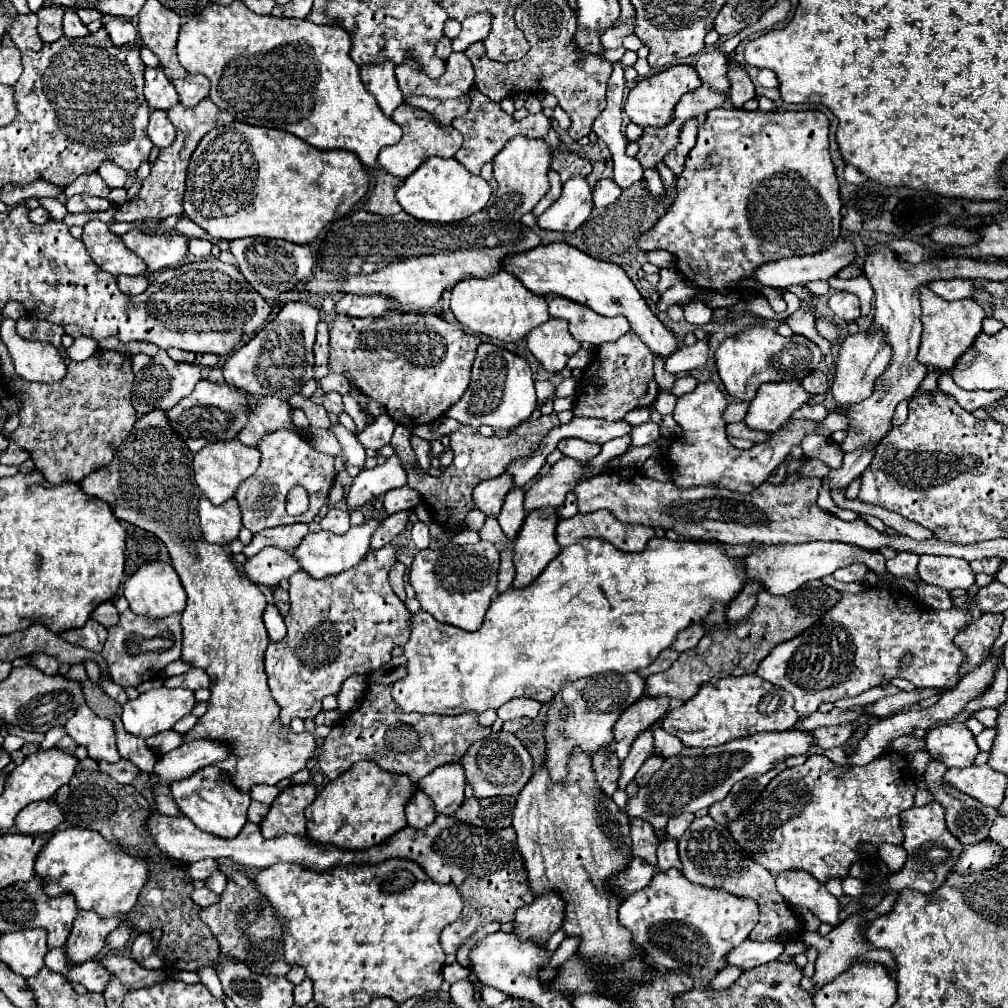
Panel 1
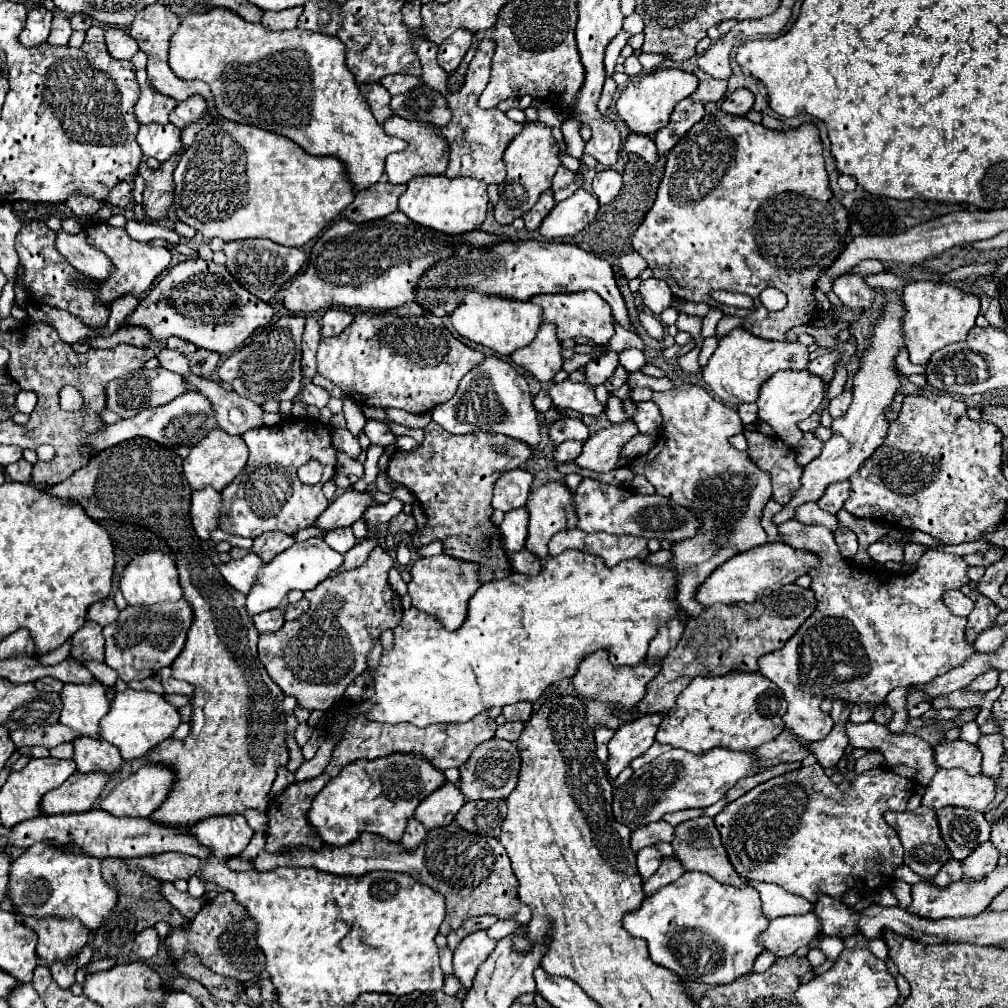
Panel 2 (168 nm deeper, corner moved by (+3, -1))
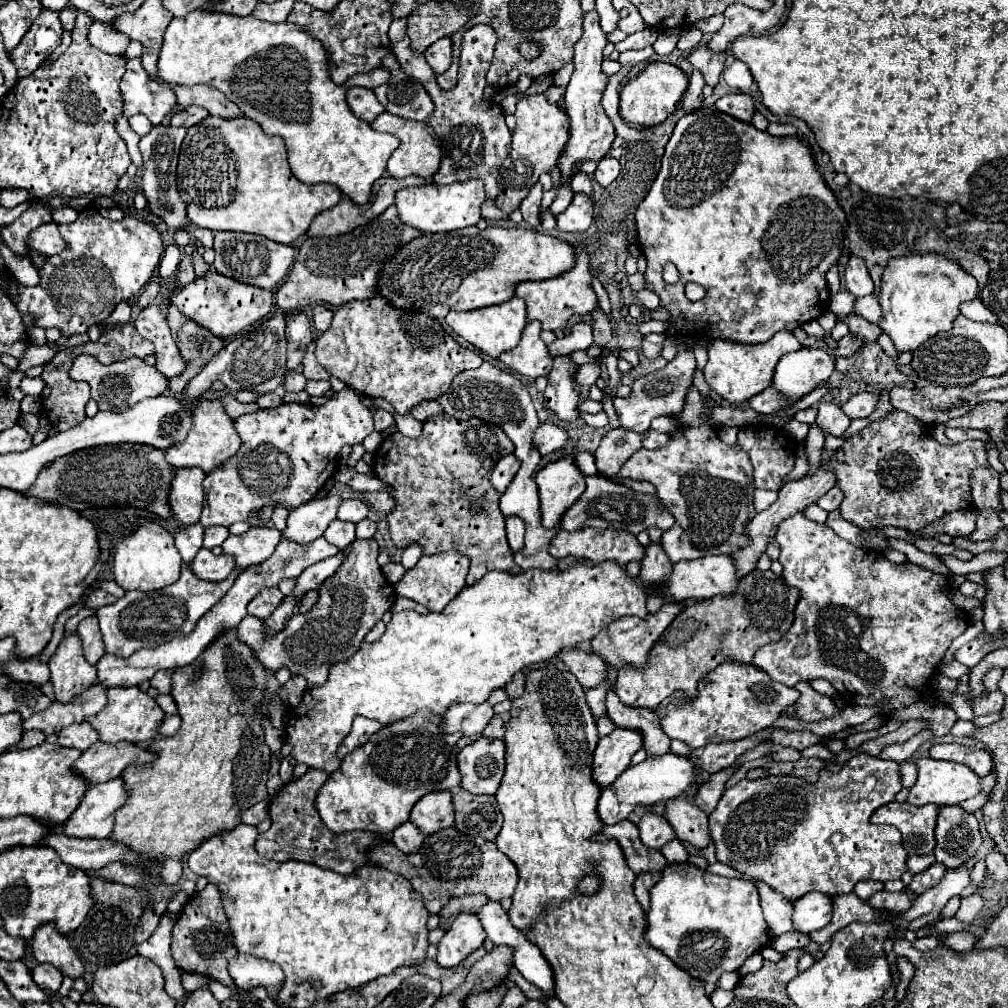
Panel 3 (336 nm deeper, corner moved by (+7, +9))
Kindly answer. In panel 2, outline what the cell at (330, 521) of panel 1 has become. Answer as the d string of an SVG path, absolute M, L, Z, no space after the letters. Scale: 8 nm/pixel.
M348 526L348 528L328 530L328 532L324 532L322 538L324 538L336 552L342 552L342 554L346 554L346 552L356 544L356 538L354 538L350 526Z

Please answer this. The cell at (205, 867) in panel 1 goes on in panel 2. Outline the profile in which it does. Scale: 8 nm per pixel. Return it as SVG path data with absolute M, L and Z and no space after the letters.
M164 852L158 856L144 856L144 858L128 858L130 868L142 868L146 874L156 876L164 882L188 880L200 870L200 860L180 852Z

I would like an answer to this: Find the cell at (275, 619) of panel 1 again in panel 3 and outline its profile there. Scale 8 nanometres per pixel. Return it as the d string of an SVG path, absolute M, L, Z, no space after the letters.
M278 588L260 590L260 594L256 594L256 598L250 600L248 614L256 618L266 618L280 606L280 602L282 602L282 592Z

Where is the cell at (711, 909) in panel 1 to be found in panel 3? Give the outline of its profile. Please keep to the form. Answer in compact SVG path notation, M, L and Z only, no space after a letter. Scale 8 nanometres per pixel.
M688 862L668 864L658 884L654 884L654 888L650 890L650 902L652 902L650 912L646 914L648 942L654 948L662 950L678 968L682 968L692 978L702 982L716 984L724 972L736 972L746 958L760 952L772 942L772 936L768 934L768 926L762 914L758 888L752 880L722 878L710 874L708 870L700 870Z

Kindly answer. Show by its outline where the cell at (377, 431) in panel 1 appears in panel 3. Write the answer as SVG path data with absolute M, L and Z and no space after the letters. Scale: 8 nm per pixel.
M374 410L374 426L378 432L388 430L394 424L394 416L386 410Z

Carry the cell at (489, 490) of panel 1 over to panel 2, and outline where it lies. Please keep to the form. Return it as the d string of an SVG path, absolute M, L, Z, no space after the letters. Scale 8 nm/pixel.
M508 470L500 480L494 484L494 500L492 508L508 512L512 508L520 508L528 500L528 492L532 486L534 476L528 470Z

